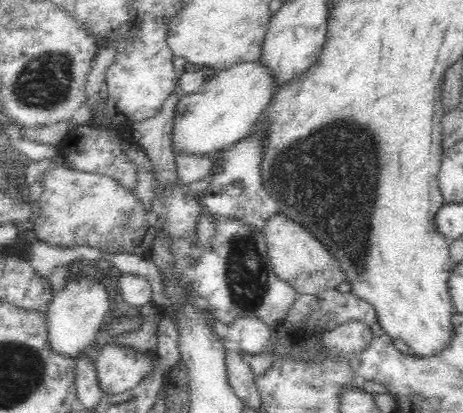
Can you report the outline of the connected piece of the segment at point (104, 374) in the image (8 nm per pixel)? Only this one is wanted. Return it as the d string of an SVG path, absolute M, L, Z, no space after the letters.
M109 342L95 354L98 380L104 394L132 389L156 369L156 353L143 353L133 346Z

